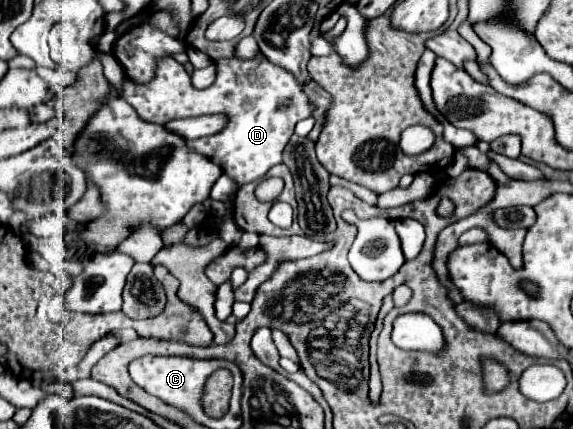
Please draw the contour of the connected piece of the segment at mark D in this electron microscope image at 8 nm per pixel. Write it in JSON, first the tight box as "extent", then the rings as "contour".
{"extent":[120,54,312,186],"contour":[[[262,54],[254,60],[224,58],[214,63],[217,67],[216,82],[206,90],[194,90],[186,70],[182,70],[178,62],[168,56],[158,58],[156,72],[150,82],[138,84],[124,76],[120,98],[124,98],[142,120],[156,124],[216,112],[230,114],[226,130],[187,141],[187,144],[196,152],[208,156],[214,164],[222,166],[224,174],[228,174],[238,186],[244,186],[262,178],[272,166],[282,162],[282,150],[294,132],[294,124],[308,118],[312,106],[302,92],[302,84],[280,66],[266,62]]]}

